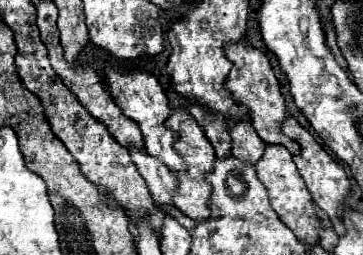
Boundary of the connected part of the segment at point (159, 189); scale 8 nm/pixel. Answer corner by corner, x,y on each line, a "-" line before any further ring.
130,146
128,150
132,156
132,162
136,164
138,172
146,180
152,198
158,200
160,204
172,204
170,198
172,198
174,188
176,188
176,174
172,170
168,170
162,160
154,158
152,154
144,152
142,148

